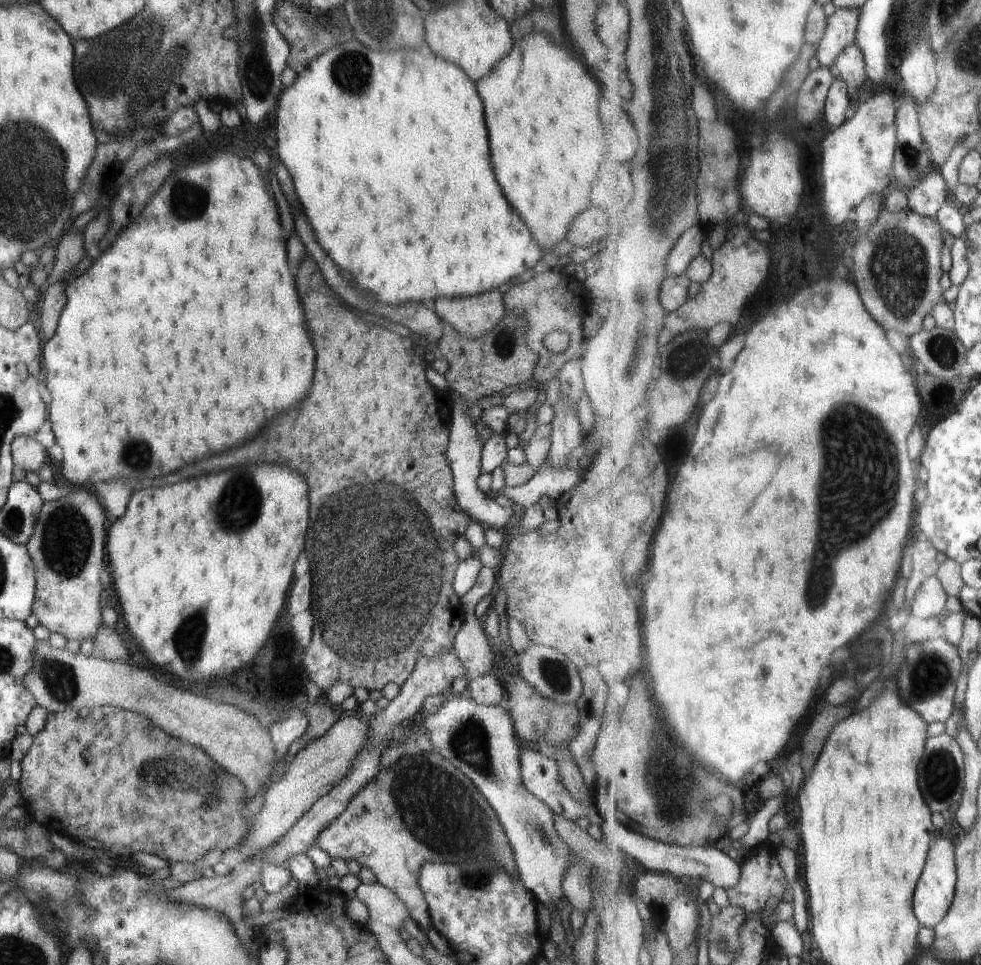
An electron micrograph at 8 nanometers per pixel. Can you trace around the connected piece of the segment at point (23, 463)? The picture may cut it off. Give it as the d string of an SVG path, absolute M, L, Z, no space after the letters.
M18 435L11 444L11 455L16 466L25 472L39 472L49 461L48 454L32 436Z

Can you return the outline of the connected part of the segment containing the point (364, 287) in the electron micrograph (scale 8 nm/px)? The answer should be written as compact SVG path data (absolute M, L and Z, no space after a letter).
M354 37L352 40L333 46L324 54L316 57L300 73L290 88L281 92L276 109L276 142L278 142L278 158L288 170L298 202L304 208L304 214L310 222L314 236L328 256L350 276L354 278L362 292L372 292L382 304L410 304L410 302L426 302L436 298L452 298L452 296L475 297L494 289L504 289L516 280L522 272L536 266L543 256L541 248L530 236L526 224L518 218L518 214L506 202L488 154L488 138L482 114L482 100L476 94L474 84L466 78L466 73L451 62L435 57L424 46L424 54L410 50L410 60L404 60L404 52L374 52Z

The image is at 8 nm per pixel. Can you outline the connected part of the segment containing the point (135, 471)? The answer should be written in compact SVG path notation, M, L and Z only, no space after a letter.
M230 150L212 154L208 160L196 160L172 174L141 212L140 218L114 240L112 248L96 260L96 266L90 266L88 272L76 276L65 288L67 301L59 316L55 336L42 345L46 386L52 394L52 400L47 400L50 408L48 420L52 424L56 444L64 450L60 472L73 488L96 488L98 482L114 478L158 478L210 454L242 446L254 440L258 432L262 432L276 416L296 408L312 386L314 350L304 328L304 312L290 276L276 204L266 190L260 170L250 160L238 158Z

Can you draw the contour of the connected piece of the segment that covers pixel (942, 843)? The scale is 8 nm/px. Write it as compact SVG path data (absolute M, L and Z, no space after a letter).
M938 839L934 850L930 852L930 862L926 866L926 874L922 876L922 882L918 886L918 898L916 898L916 912L921 925L935 928L949 916L950 909L957 900L959 872L957 869L957 851L954 841Z

